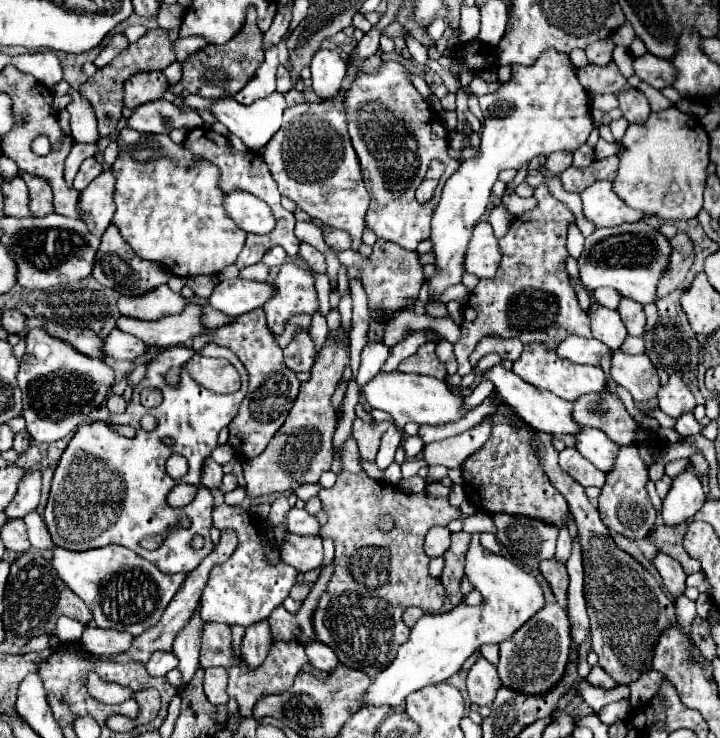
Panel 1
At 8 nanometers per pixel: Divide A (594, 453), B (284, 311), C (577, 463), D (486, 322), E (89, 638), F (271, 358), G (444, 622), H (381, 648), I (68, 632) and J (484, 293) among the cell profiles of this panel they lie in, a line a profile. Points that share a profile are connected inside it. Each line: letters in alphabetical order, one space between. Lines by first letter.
A
B
C
D J
E
F
G
H
I

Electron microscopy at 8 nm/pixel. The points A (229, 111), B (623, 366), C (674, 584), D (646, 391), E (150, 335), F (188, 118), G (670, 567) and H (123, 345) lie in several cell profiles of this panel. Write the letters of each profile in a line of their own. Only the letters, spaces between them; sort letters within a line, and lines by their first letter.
A
B D
C G
E
F
H

